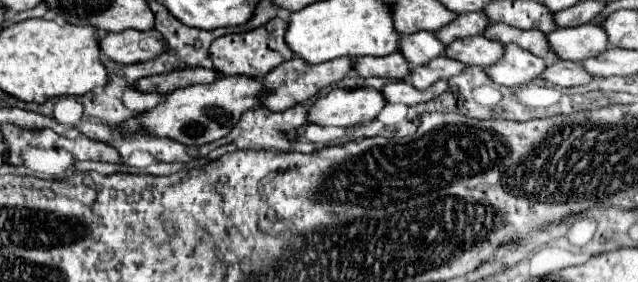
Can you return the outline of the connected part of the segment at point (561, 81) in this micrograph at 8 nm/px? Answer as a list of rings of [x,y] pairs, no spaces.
[[[558,60],[556,64],[548,66],[542,74],[544,80],[556,86],[582,86],[592,82],[592,74],[582,68],[578,62],[568,62],[568,60]]]

